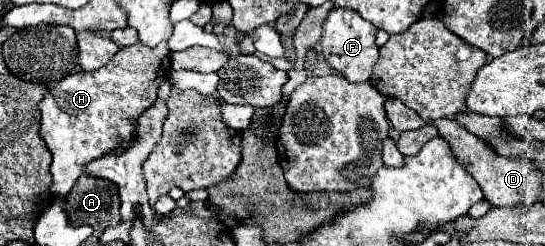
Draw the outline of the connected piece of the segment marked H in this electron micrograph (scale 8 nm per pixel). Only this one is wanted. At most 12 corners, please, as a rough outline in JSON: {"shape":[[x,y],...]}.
{"shape":[[166,41],[122,47],[40,101],[52,193],[132,137],[168,79]]}

